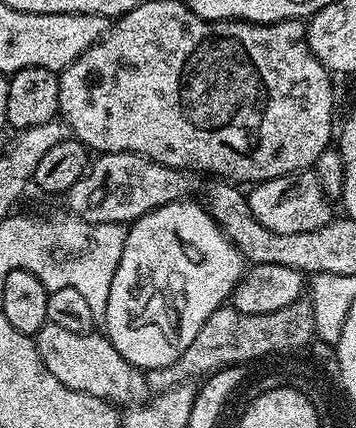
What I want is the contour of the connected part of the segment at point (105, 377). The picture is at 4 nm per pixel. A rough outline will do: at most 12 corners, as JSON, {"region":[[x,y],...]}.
{"region":[[45,324],[39,359],[71,391],[118,407],[151,397],[100,332]]}

